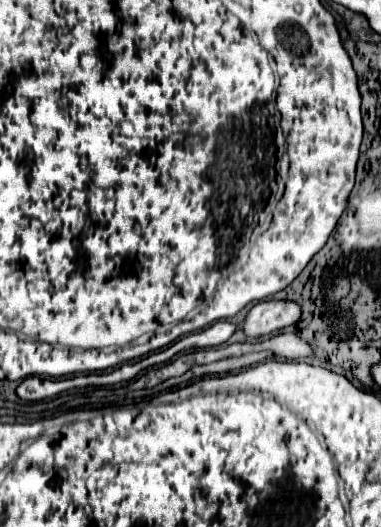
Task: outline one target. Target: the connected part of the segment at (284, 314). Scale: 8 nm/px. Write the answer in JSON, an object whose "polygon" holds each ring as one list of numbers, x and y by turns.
{"polygon":[[269,300,255,304,249,314,245,316,241,330,249,338,269,336,275,334,299,320,299,306,295,302,283,302,283,300]]}

